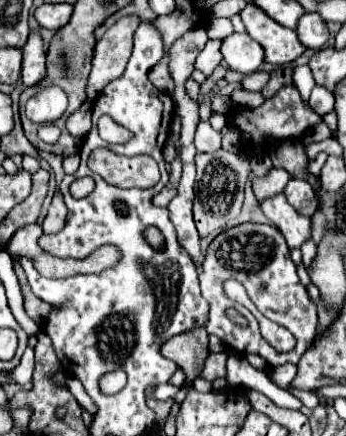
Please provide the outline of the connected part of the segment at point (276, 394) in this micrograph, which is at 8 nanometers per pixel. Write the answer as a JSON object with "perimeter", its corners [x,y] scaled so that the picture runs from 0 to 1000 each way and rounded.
{"perimeter":[[[665,817],[653,830],[653,849],[659,849],[653,872],[671,890],[746,894],[763,908],[775,908],[798,931],[815,931],[815,936],[838,936],[838,940],[873,936],[873,922],[861,913],[850,913],[838,899],[780,876],[766,853],[728,844],[705,817]]]}

